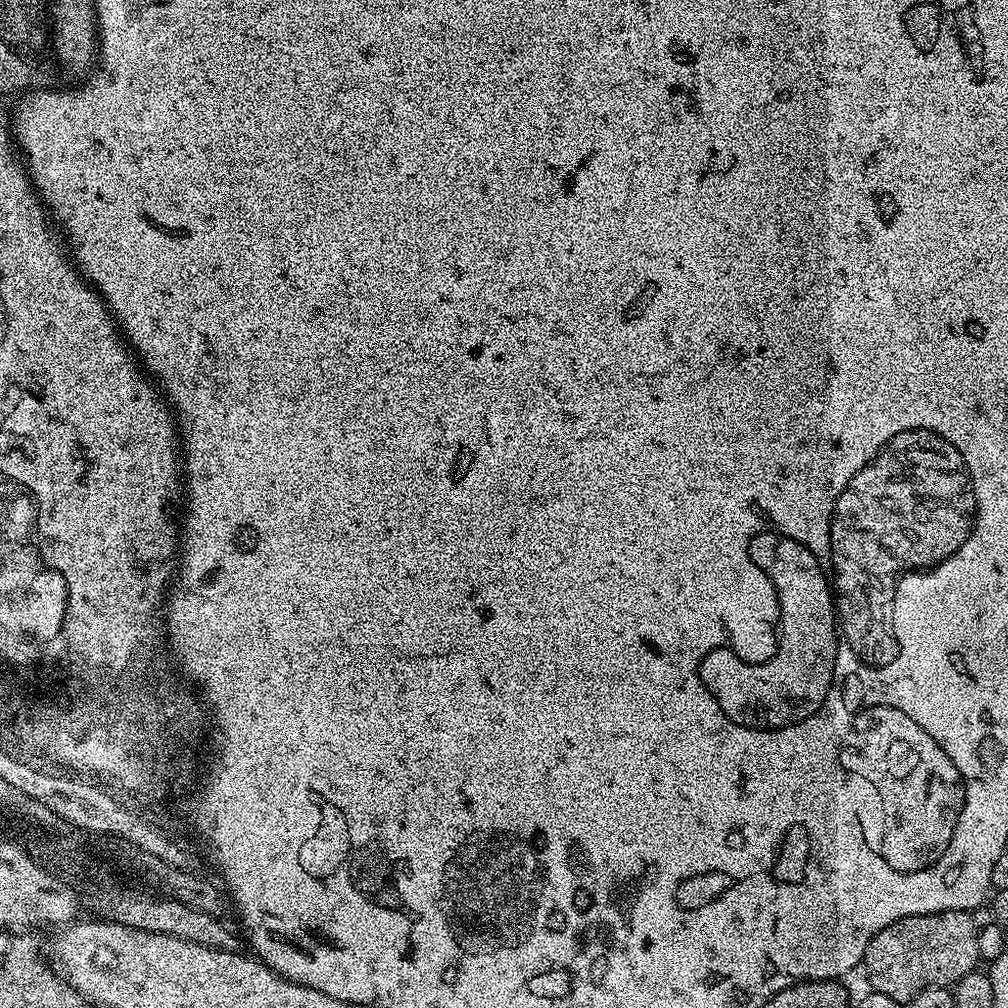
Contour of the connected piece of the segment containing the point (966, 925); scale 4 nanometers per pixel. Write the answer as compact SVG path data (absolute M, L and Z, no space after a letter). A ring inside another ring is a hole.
M946 910L921 916L907 916L886 926L868 943L862 972L868 975L871 991L886 994L902 1006L930 986L951 988L966 974L977 971L980 960L980 932L971 911Z

